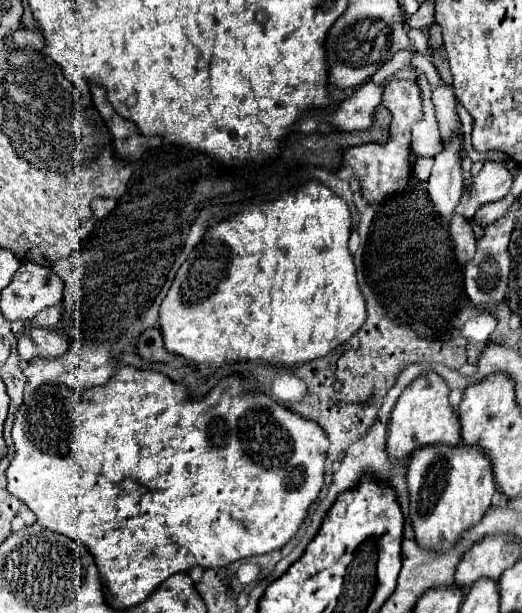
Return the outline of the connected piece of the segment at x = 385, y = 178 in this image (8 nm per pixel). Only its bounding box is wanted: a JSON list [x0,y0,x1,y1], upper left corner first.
[343,79,423,203]

